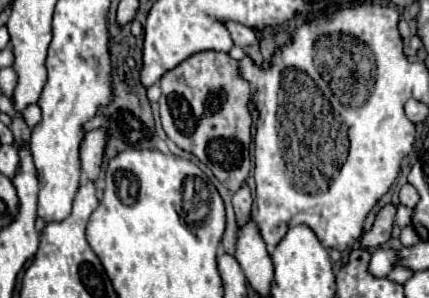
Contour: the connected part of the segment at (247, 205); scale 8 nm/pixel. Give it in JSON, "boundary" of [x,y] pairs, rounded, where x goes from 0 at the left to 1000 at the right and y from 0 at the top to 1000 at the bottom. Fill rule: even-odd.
{"boundary":[[[566,621],[557,641],[548,641],[543,654],[543,695],[548,695],[548,721],[552,721],[552,748],[566,748],[566,735],[576,735],[576,721],[585,721],[585,648],[580,628]]]}

